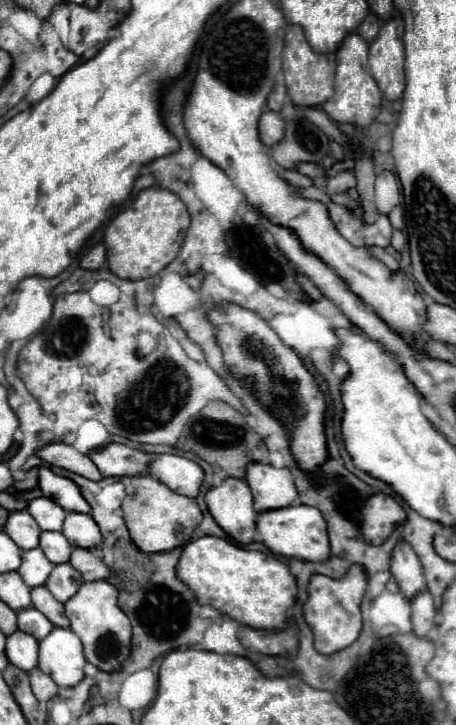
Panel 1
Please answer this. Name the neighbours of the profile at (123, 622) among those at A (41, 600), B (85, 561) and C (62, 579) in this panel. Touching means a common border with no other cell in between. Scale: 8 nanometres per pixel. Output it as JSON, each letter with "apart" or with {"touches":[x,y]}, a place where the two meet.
{"A":{"touches":[66,615]},"B":{"touches":[96,579]},"C":{"touches":[75,592]}}

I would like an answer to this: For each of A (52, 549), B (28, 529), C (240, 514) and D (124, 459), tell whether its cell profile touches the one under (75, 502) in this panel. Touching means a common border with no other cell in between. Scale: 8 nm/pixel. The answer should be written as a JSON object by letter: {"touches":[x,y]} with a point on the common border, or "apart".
{"A":"apart","B":"apart","C":"apart","D":"apart"}

